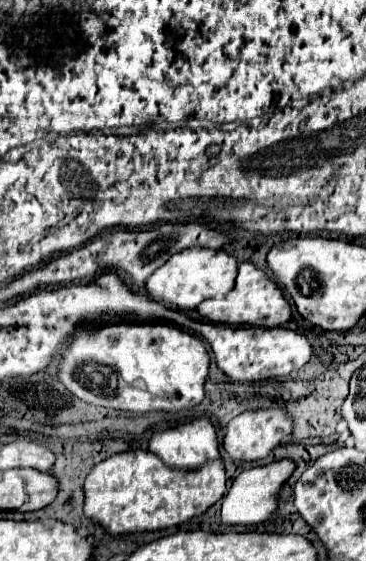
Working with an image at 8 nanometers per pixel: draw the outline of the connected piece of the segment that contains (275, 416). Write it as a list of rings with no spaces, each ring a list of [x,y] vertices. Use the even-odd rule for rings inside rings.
[[[257,409],[257,411],[245,411],[229,421],[227,433],[223,439],[223,449],[231,455],[235,461],[257,461],[269,455],[271,449],[275,449],[285,435],[291,433],[291,417],[281,409]]]

